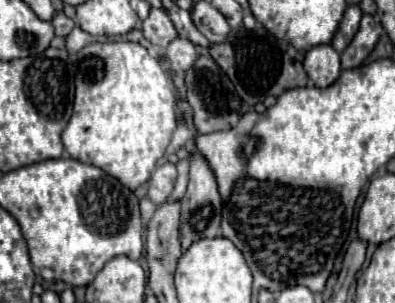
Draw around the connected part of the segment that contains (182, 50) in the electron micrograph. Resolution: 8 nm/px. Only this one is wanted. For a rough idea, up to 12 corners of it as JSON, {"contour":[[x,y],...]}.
{"contour":[[180,38],[166,46],[164,54],[172,70],[184,72],[196,60],[196,46]]}

